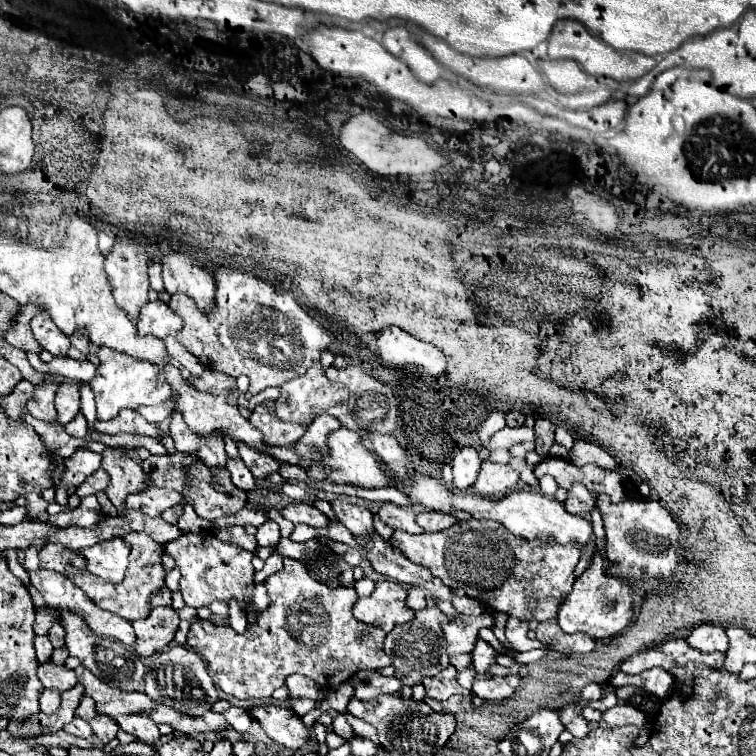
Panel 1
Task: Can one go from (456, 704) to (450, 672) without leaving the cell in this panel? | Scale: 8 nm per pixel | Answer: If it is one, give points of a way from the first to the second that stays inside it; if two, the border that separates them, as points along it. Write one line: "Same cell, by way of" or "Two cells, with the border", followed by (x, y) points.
Two cells, with the border (427, 695), (430, 698), (441, 701), (448, 700), (448, 698), (450, 698), (450, 696), (453, 695), (462, 695)

